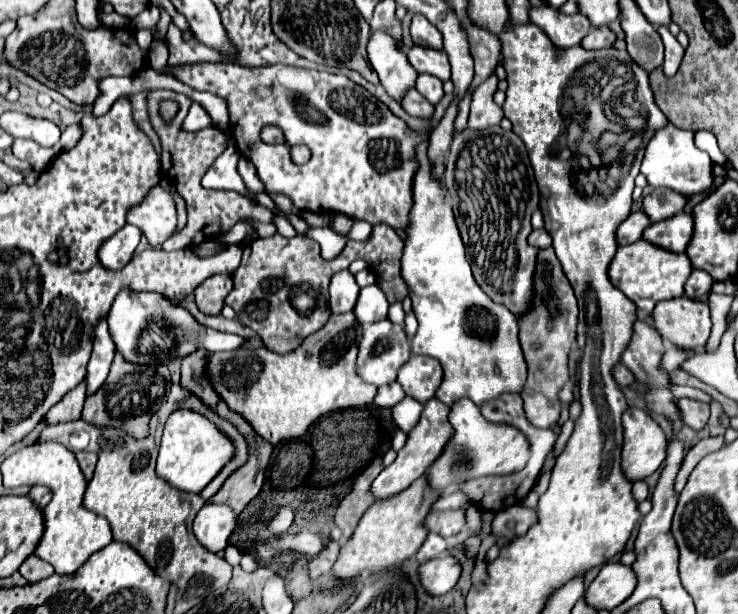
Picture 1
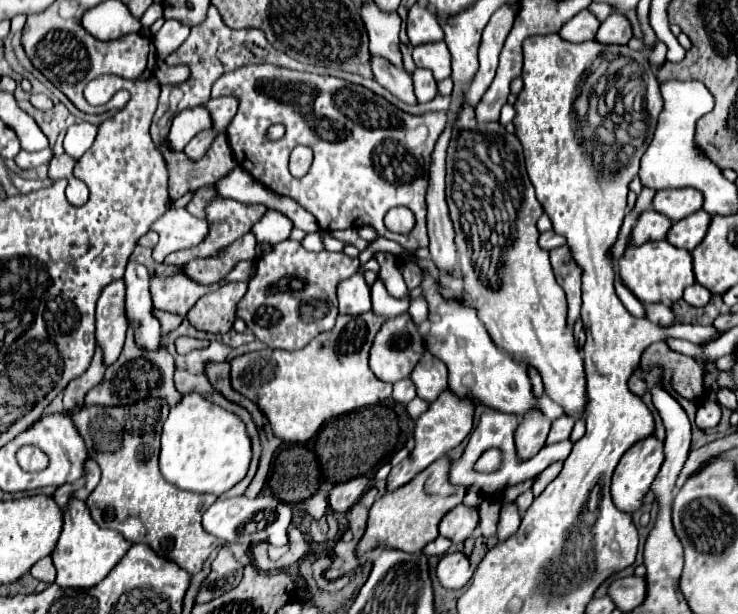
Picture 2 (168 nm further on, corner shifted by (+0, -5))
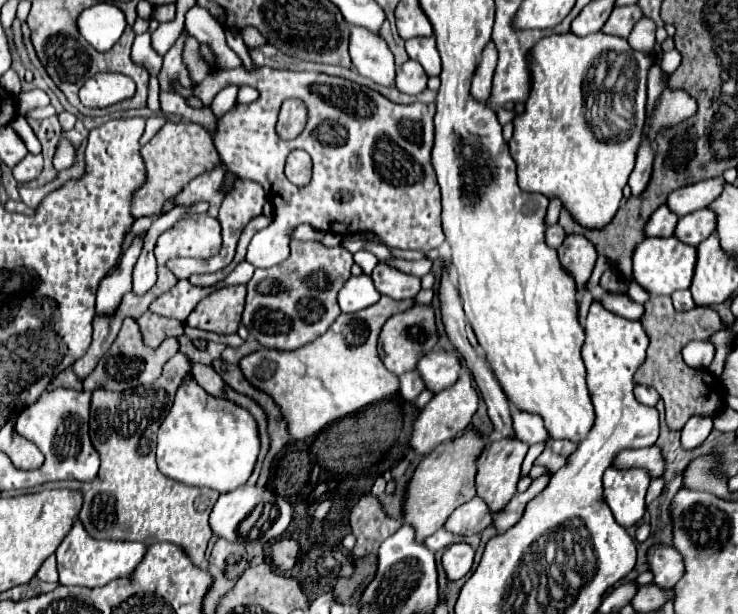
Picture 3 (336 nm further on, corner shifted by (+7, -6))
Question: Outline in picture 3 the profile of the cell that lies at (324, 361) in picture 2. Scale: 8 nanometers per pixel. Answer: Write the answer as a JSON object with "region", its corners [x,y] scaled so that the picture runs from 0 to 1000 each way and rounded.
{"region":[[[516,482],[516,489],[489,508],[462,511],[446,537],[430,554],[397,573],[354,567],[332,580],[324,593],[332,616],[351,635],[362,638],[383,668],[397,717],[430,710],[440,694],[454,684],[538,642],[541,612],[522,603],[514,577],[511,554],[516,531],[538,508],[557,502],[562,489],[538,492]]]}

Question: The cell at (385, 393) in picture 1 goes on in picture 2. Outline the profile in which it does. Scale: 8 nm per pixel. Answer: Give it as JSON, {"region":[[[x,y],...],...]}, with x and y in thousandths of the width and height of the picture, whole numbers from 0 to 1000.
{"region":[[[547,617],[547,621],[537,621],[537,627],[534,627],[534,637],[531,637],[531,650],[534,653],[539,653],[539,656],[553,656],[553,653],[558,653],[564,647],[564,634],[561,634],[561,627],[558,627],[558,621],[556,617]]]}

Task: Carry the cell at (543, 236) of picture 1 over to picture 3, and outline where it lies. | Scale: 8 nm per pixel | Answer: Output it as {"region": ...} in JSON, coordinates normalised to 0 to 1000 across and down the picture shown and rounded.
{"region":[[[749,365],[741,371],[741,397],[749,404],[757,404],[760,394],[766,391],[766,375],[757,365]]]}

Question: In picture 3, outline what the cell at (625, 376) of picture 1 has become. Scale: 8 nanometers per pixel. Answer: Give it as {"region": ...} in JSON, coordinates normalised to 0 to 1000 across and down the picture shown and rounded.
{"region":[[[863,629],[863,632],[860,632],[860,648],[863,648],[869,658],[874,658],[874,661],[888,661],[896,645],[893,645],[890,635],[885,635],[885,632]]]}

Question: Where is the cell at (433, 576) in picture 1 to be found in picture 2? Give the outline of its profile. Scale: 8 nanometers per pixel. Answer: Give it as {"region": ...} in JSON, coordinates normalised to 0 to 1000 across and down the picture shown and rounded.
{"region":[[[604,901],[591,923],[591,936],[599,956],[626,959],[640,940],[637,910],[629,901]]]}

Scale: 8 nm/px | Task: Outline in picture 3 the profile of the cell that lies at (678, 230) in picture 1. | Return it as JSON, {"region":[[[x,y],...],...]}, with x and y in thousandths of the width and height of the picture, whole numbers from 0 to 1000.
{"region":[[[963,339],[942,342],[931,352],[925,352],[917,365],[915,384],[934,401],[947,401],[955,388],[961,388],[972,371],[972,349],[966,349]]]}

